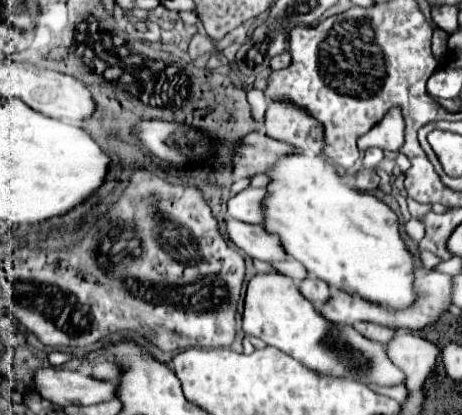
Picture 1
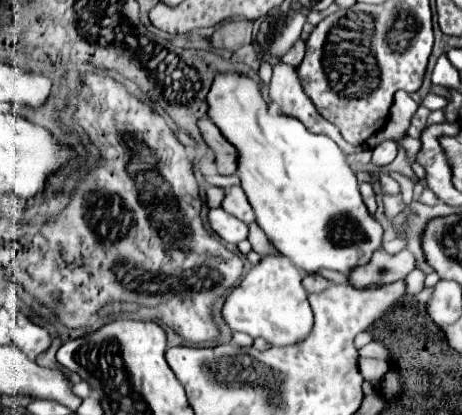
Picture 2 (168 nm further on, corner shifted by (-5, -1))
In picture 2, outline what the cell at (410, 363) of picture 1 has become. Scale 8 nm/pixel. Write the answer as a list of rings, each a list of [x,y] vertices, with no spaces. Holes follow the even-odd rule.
[[[373,341],[358,350],[360,357],[379,357],[392,361],[389,350],[380,341]]]

